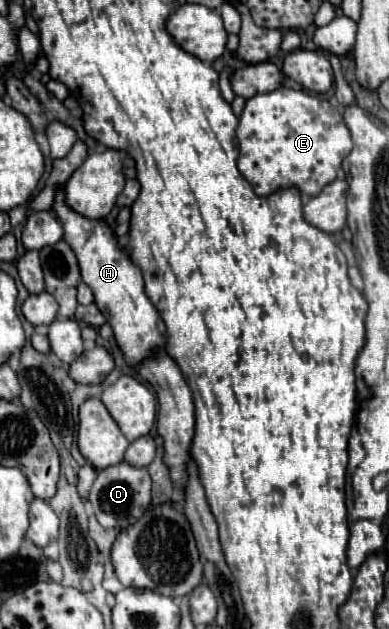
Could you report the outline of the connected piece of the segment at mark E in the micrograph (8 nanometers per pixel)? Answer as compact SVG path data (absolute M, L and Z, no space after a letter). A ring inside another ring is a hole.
M277 87L275 91L259 93L247 99L245 109L239 117L237 139L239 139L237 167L241 175L253 185L259 197L267 197L269 193L275 193L279 189L291 189L291 187L297 187L301 195L317 197L317 193L321 193L321 189L329 185L329 181L335 181L341 169L341 161L347 157L347 153L353 147L349 129L341 113L335 107L331 107L327 99L313 97L289 87Z

